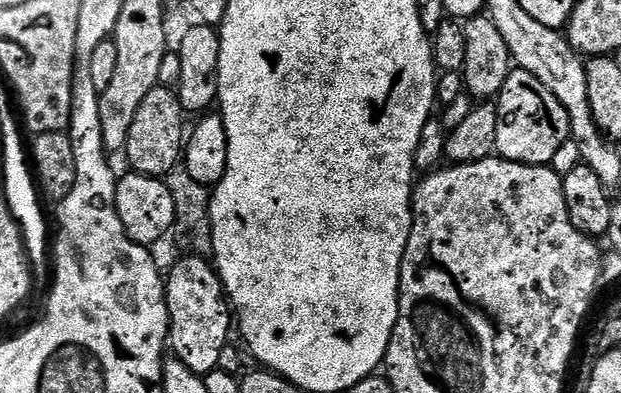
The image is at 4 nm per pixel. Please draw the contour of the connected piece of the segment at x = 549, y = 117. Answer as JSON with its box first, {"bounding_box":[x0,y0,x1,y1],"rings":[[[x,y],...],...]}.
{"bounding_box":[494,68,572,166],"rings":[[[513,68],[494,105],[498,116],[496,154],[501,158],[518,164],[547,166],[554,160],[554,152],[570,141],[572,129],[566,108],[562,108],[558,96],[554,96],[538,76],[530,76],[530,72]]]}

